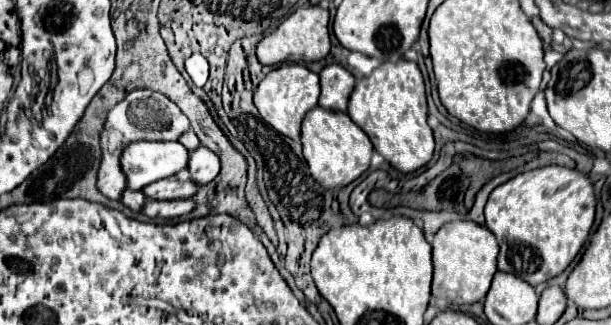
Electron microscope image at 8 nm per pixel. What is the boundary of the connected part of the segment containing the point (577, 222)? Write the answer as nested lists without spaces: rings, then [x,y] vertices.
[[[565,166],[523,172],[497,186],[485,204],[485,226],[499,242],[499,270],[523,278],[531,286],[561,274],[583,248],[595,218],[595,194],[589,176]]]

